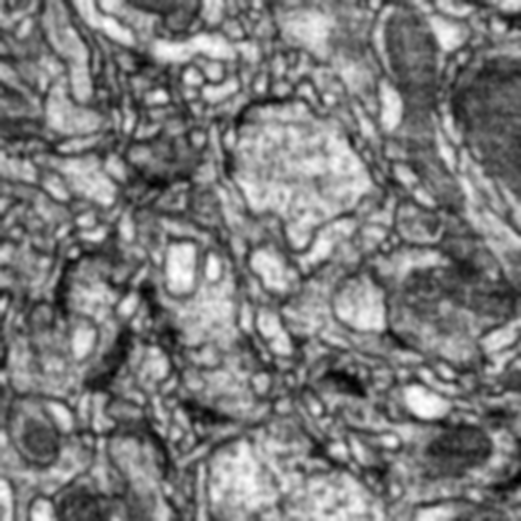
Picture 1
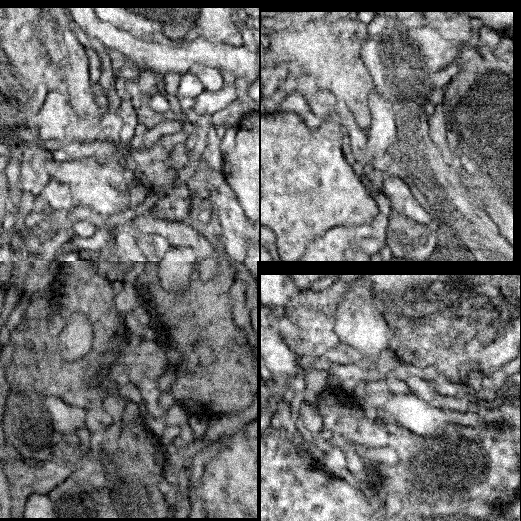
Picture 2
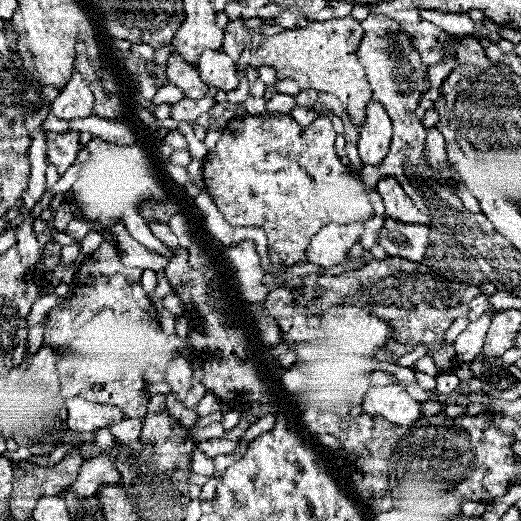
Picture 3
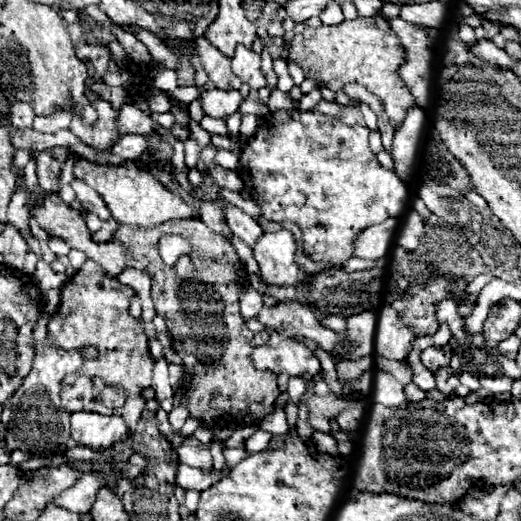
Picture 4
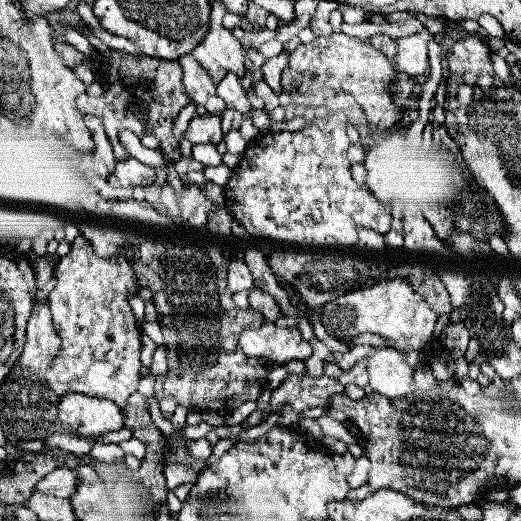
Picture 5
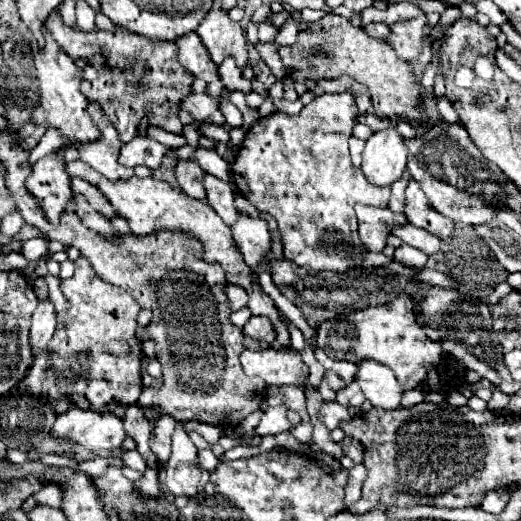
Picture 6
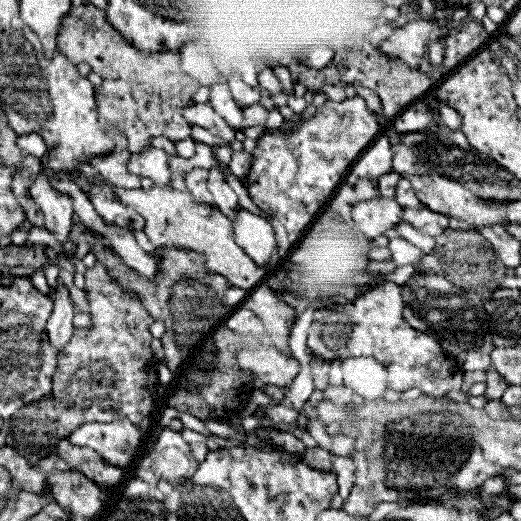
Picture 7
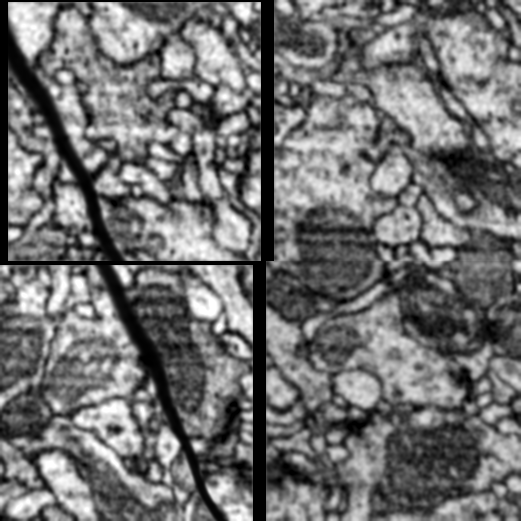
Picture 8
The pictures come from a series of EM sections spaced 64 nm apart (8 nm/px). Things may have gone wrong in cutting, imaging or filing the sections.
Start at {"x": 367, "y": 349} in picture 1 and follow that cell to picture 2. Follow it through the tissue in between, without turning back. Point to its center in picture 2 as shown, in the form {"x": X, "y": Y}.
{"x": 342, "y": 353}

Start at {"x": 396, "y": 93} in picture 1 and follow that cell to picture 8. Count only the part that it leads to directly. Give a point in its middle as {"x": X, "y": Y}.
{"x": 392, "y": 177}

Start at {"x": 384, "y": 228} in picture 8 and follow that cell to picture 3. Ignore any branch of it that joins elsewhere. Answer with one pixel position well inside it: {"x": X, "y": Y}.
{"x": 329, "y": 247}

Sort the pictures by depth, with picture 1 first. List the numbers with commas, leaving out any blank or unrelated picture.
1, 2, 3, 4, 5, 6, 7, 8

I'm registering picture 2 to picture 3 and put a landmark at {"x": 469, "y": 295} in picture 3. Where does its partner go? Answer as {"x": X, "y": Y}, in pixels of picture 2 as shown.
{"x": 478, "y": 303}

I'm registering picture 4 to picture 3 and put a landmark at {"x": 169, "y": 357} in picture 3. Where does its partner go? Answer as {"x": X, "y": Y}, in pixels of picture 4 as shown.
{"x": 155, "y": 376}

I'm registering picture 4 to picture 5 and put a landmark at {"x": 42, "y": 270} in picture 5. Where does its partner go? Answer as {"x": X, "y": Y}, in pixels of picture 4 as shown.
{"x": 51, "y": 292}

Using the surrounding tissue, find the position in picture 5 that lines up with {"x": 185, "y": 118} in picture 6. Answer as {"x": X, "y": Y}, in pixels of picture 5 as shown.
{"x": 183, "y": 145}

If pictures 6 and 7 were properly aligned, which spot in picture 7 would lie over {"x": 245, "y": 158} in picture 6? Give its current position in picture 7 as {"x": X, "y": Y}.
{"x": 254, "y": 165}

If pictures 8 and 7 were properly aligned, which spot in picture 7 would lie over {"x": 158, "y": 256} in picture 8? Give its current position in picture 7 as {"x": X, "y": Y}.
{"x": 174, "y": 254}

